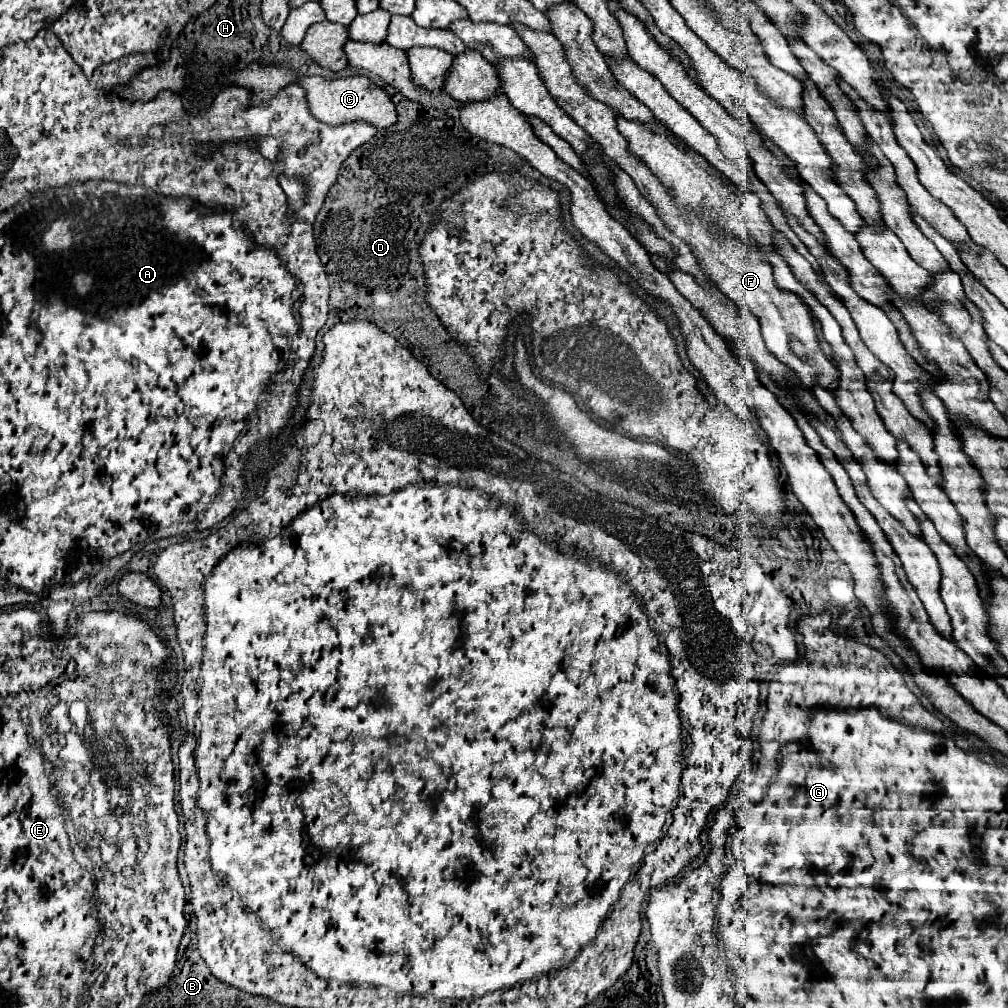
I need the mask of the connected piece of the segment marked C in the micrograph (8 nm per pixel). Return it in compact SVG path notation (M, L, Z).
M306 76L300 78L298 84L306 90L310 112L328 126L338 126L350 120L370 120L378 128L390 128L398 122L398 112L386 90L376 86L366 76L348 76L336 80L326 80L322 76Z

